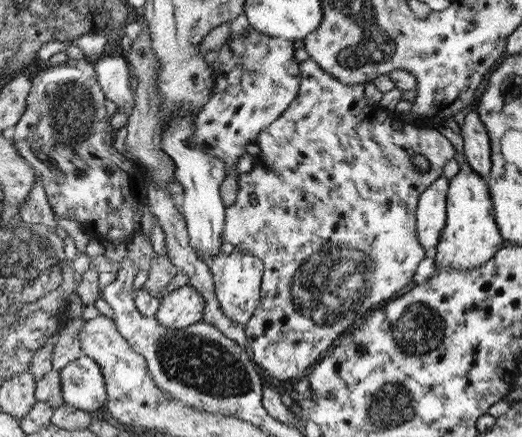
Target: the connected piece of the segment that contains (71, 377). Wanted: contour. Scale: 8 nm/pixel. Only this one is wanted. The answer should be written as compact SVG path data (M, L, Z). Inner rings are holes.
M85 355L61 371L66 403L96 412L106 407L110 399L103 368L92 357Z

